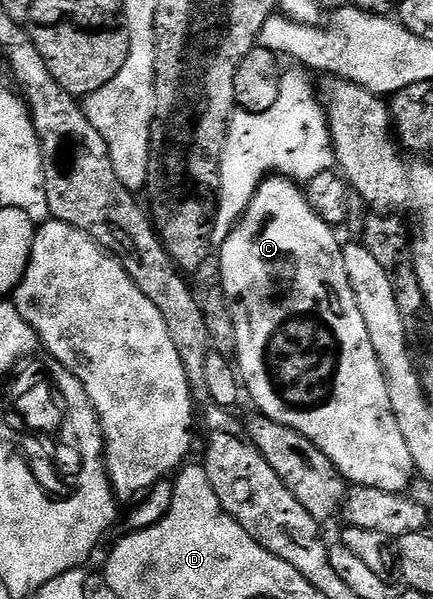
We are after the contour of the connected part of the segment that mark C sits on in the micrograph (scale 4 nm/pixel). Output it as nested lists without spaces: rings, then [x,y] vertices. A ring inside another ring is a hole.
[[[273,175],[271,178],[261,184],[259,190],[254,194],[254,198],[250,202],[250,206],[244,211],[239,222],[236,223],[235,228],[226,238],[224,244],[219,245],[218,256],[220,252],[220,280],[219,283],[224,289],[224,296],[228,299],[228,309],[234,318],[234,334],[236,335],[236,355],[234,357],[235,363],[238,365],[238,375],[242,381],[243,387],[252,395],[252,400],[256,403],[255,411],[261,416],[270,418],[274,422],[278,422],[282,426],[286,426],[290,430],[298,430],[298,434],[305,436],[310,442],[314,442],[314,446],[318,446],[318,450],[322,450],[330,458],[330,462],[334,462],[334,466],[340,471],[341,476],[349,485],[361,484],[362,486],[374,486],[378,490],[386,490],[387,492],[399,492],[401,494],[409,491],[412,480],[414,481],[414,469],[412,466],[412,459],[410,458],[410,450],[406,446],[405,440],[402,438],[402,430],[398,430],[398,422],[394,418],[394,410],[390,410],[390,398],[386,390],[386,378],[382,374],[382,366],[378,362],[378,354],[374,354],[374,345],[370,342],[370,333],[366,330],[366,322],[362,322],[362,310],[358,310],[358,302],[354,290],[350,286],[350,278],[346,270],[346,262],[344,261],[344,249],[342,247],[342,240],[335,236],[333,225],[322,222],[322,218],[318,218],[318,214],[314,214],[314,210],[310,210],[308,199],[305,198],[299,183],[293,182],[283,176]]]

